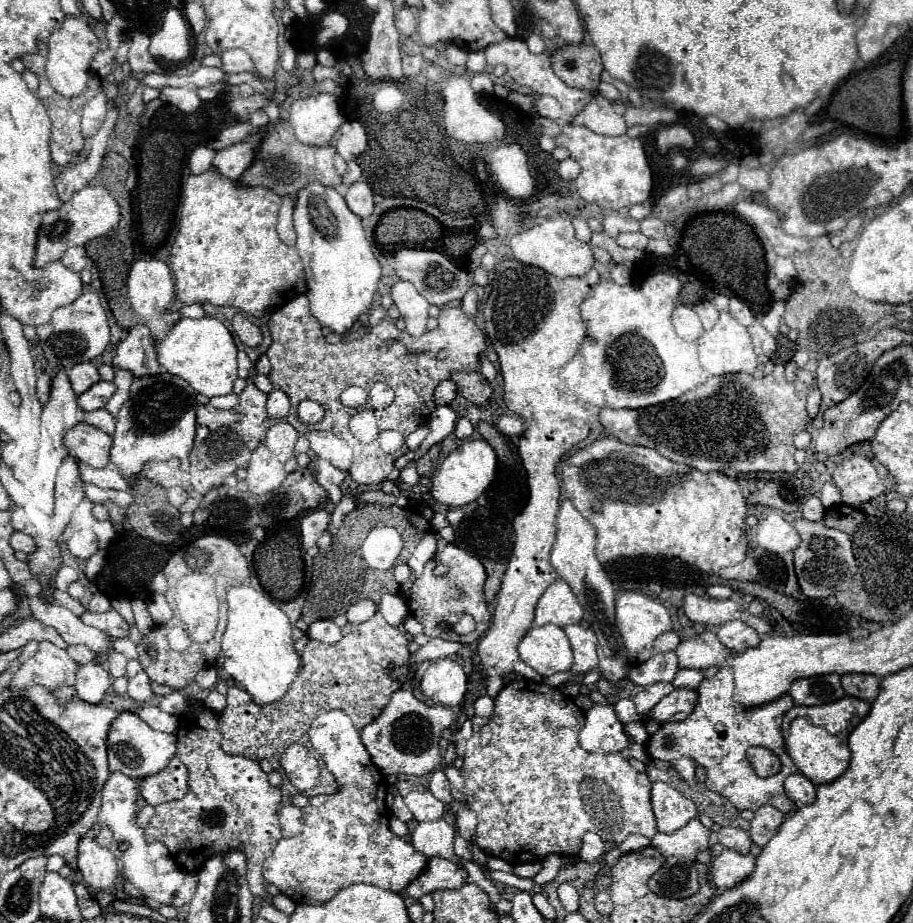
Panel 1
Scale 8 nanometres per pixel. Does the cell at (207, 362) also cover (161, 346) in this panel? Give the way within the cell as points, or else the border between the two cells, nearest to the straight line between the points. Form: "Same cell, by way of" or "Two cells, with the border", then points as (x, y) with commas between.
Same cell, by way of (186, 352)

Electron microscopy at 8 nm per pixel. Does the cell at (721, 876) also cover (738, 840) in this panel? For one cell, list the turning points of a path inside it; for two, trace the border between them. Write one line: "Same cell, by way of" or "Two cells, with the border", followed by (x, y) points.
Two cells, with the border (725, 848), (738, 851), (738, 853), (741, 853), (742, 855), (747, 855), (748, 853), (753, 852)

